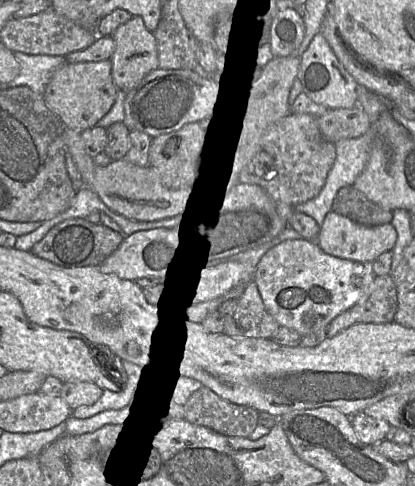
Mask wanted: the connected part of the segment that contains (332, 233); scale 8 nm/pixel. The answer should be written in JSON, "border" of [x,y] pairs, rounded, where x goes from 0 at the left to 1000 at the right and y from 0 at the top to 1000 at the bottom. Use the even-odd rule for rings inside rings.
{"border":[[[795,434],[771,465],[761,498],[786,523],[887,543],[899,539],[916,523],[942,516],[954,492],[957,479],[942,457],[911,465],[880,465]]]}

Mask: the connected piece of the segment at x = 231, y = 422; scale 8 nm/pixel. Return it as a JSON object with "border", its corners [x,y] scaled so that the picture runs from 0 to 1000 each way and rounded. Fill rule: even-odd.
{"border":[[[492,794],[441,837],[441,864],[561,899],[598,901],[622,874],[622,854],[614,840],[540,823]]]}

